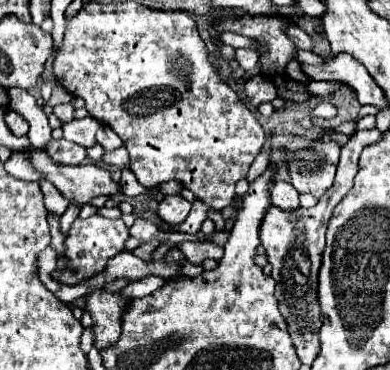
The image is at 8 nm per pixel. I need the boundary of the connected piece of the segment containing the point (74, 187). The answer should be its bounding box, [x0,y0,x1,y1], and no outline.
[30,148,120,204]

